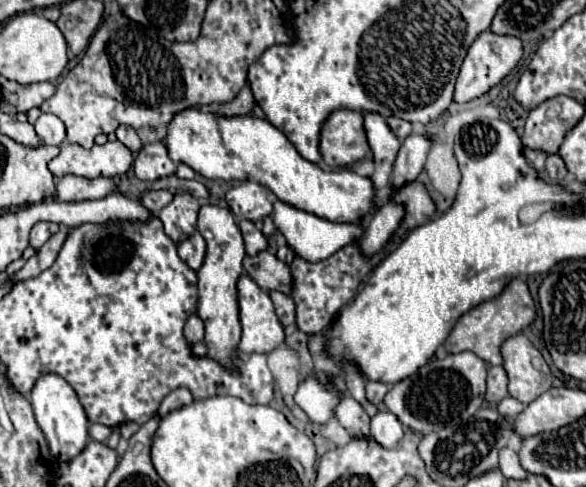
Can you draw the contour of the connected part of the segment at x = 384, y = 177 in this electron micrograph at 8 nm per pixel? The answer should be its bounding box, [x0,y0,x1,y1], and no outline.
[364,113,400,209]

